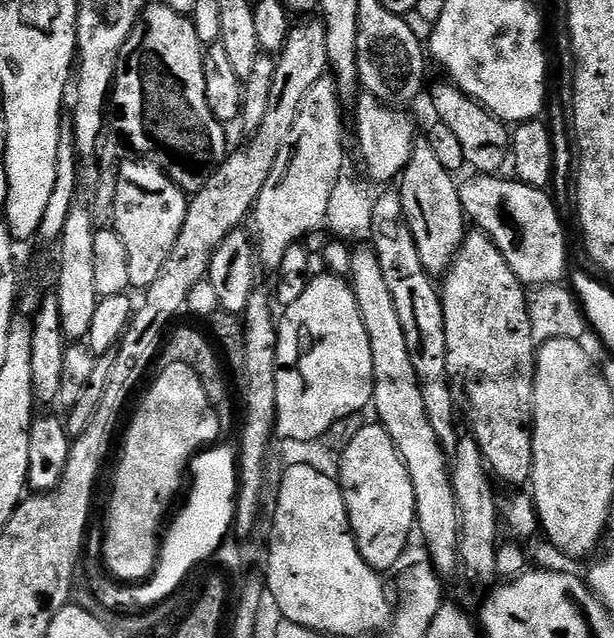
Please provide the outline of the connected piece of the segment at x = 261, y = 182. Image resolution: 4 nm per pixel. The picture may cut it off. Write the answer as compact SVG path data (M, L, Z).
M316 18L298 25L295 23L289 29L288 38L278 56L260 128L253 133L250 146L231 151L214 176L191 197L182 232L170 256L166 258L158 278L145 291L144 297L147 303L135 311L128 329L117 346L115 364L108 376L101 402L91 414L83 431L69 445L66 470L76 470L76 462L80 462L80 458L96 458L96 462L92 462L92 478L99 481L104 459L107 457L106 448L112 434L111 428L116 422L127 388L132 387L143 376L149 364L152 364L159 355L164 328L180 310L182 312L185 309L190 288L207 277L214 252L221 246L222 240L247 221L257 196L261 194L277 162L278 153L288 142L284 137L284 86L292 86L292 92L288 90L286 98L296 98L300 90L308 92L320 78L325 77L328 69L323 21Z

